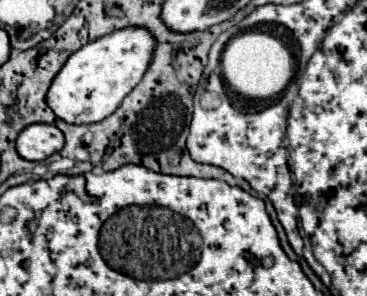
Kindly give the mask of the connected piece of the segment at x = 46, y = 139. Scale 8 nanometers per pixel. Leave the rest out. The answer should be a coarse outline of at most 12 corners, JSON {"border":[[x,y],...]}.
{"border":[[56,125],[26,127],[16,149],[28,161],[44,161],[64,147]]}

